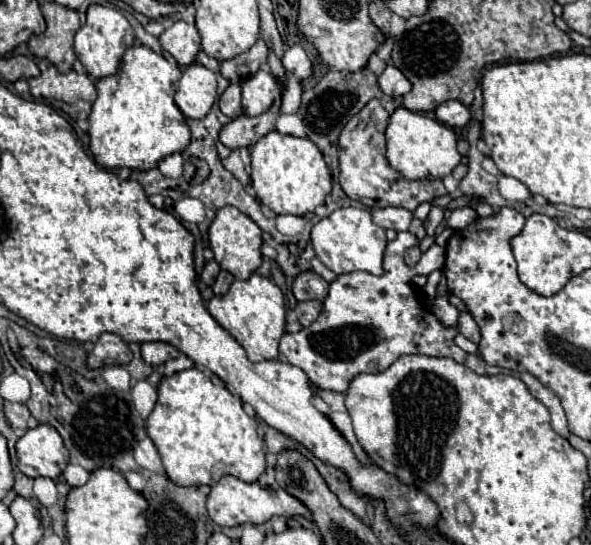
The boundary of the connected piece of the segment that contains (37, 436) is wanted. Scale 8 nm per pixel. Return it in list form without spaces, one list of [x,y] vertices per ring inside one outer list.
[[[51,425],[29,429],[16,443],[17,467],[27,477],[61,477],[69,463],[67,447]]]

